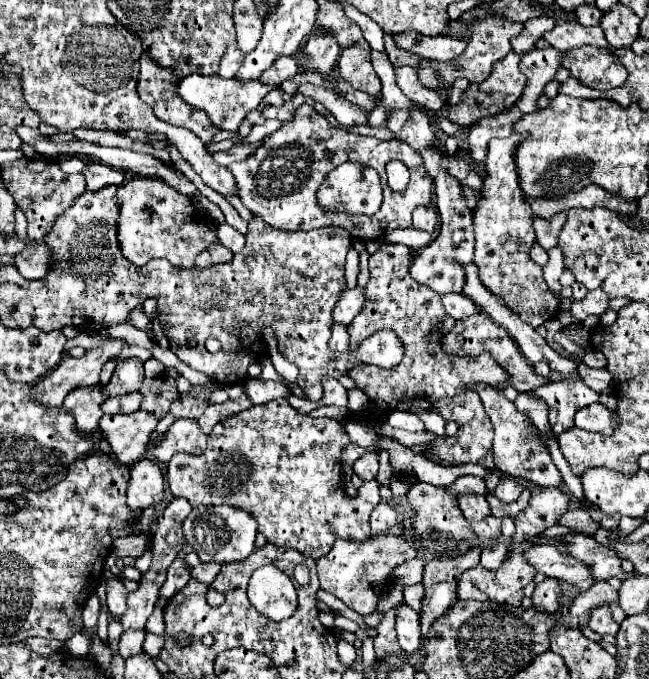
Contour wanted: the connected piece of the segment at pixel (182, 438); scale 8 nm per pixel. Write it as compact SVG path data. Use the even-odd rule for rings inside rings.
M178 419L170 425L164 439L154 443L148 453L156 461L168 463L172 459L172 455L176 455L176 453L200 455L200 453L204 453L204 449L206 449L206 435L200 431L198 423L192 419Z

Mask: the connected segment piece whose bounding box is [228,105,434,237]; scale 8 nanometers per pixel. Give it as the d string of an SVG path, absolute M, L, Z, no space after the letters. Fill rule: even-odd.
M300 105L294 111L294 117L270 135L260 141L256 153L246 157L240 163L232 163L228 169L232 171L238 187L240 201L258 217L262 217L268 225L286 231L298 229L316 229L324 225L332 225L330 215L318 207L316 191L324 177L338 165L346 161L358 161L378 171L384 189L384 203L378 211L378 237L384 235L386 227L392 231L412 227L412 211L418 205L432 203L432 185L434 179L424 169L424 161L420 153L412 151L404 141L380 141L376 137L366 137L356 131L346 131L342 127L332 125L328 119L320 117L314 107ZM392 159L404 161L410 171L410 183L404 193L394 193L386 183L386 163Z

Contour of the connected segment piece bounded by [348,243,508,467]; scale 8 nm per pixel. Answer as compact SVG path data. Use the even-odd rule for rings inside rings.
M386 243L378 247L378 251L370 257L370 281L366 285L364 309L348 325L352 353L372 333L378 333L380 329L396 331L404 345L402 363L392 369L380 369L378 365L354 365L348 369L348 377L354 379L356 387L366 395L370 393L368 411L372 411L372 421L376 425L384 423L390 411L410 411L416 415L420 411L436 411L446 421L458 423L458 435L436 437L424 447L422 455L426 459L446 467L480 463L482 457L492 451L492 423L484 413L480 397L476 393L466 393L464 387L470 383L488 383L494 387L500 385L500 381L508 381L508 373L504 373L504 369L500 369L488 353L480 353L480 357L452 357L440 349L446 333L438 331L438 327L446 313L440 295L412 279L408 271L410 259L412 249L402 243Z

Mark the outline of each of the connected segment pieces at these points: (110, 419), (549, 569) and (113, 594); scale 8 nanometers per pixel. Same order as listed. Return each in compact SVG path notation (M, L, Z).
M136 411L132 415L104 415L100 419L100 435L110 445L116 459L130 465L146 453L146 443L156 429L156 423L156 417L146 411Z
M550 543L534 545L528 549L528 553L524 553L524 557L528 559L528 565L532 565L536 571L548 577L556 577L556 579L574 583L580 591L594 585L588 569L584 569L580 561L562 553L556 545L550 545Z
M112 579L108 581L108 589L106 589L106 601L108 601L108 609L115 616L122 616L126 611L128 591L122 585L120 579Z

